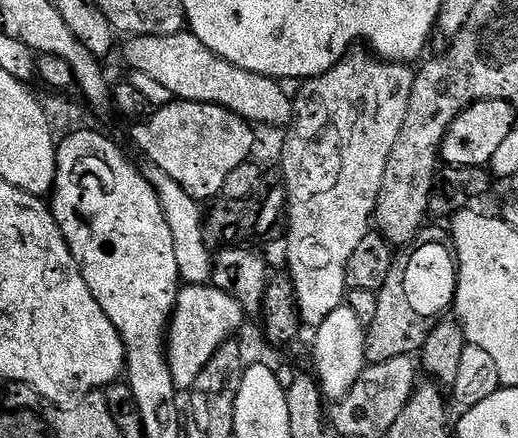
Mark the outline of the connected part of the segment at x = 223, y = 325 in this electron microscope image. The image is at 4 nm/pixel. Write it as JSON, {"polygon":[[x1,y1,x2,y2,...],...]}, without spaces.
{"polygon":[[210,283,180,287,165,337,165,359,171,368,176,389,190,390,193,382,197,382,197,374,201,374,201,370,209,366,209,358,217,354,226,340,236,335,235,331,243,323,243,307,228,292,223,292]]}

